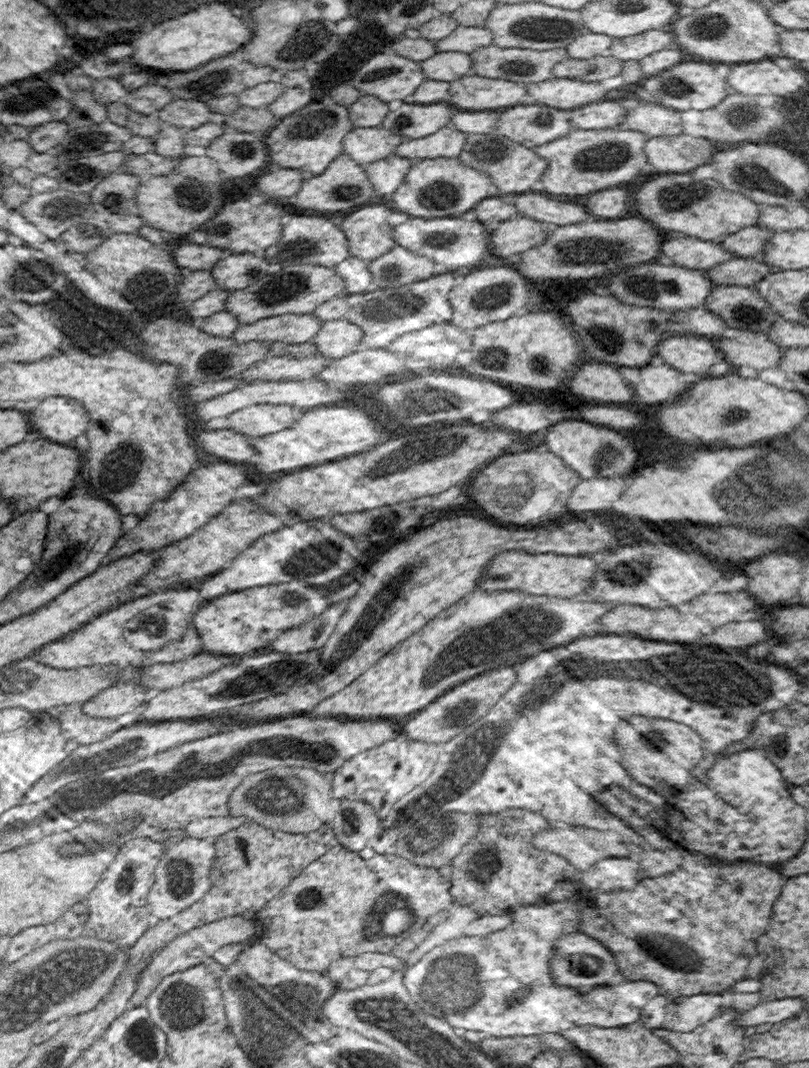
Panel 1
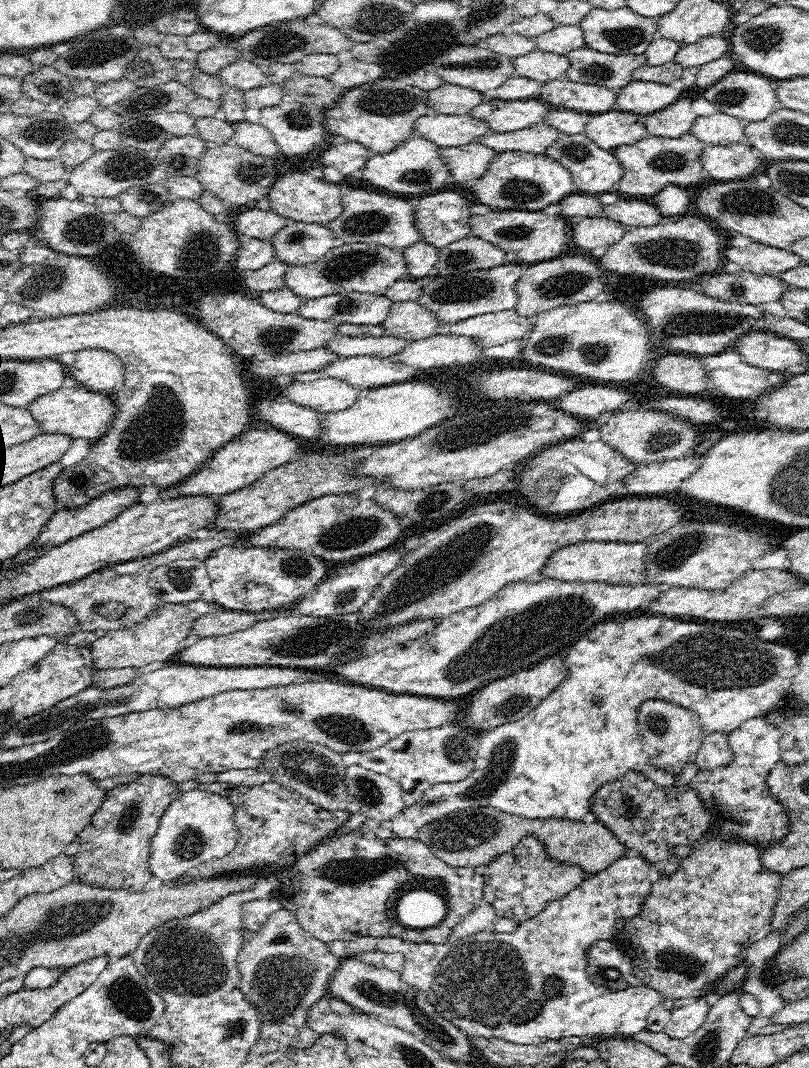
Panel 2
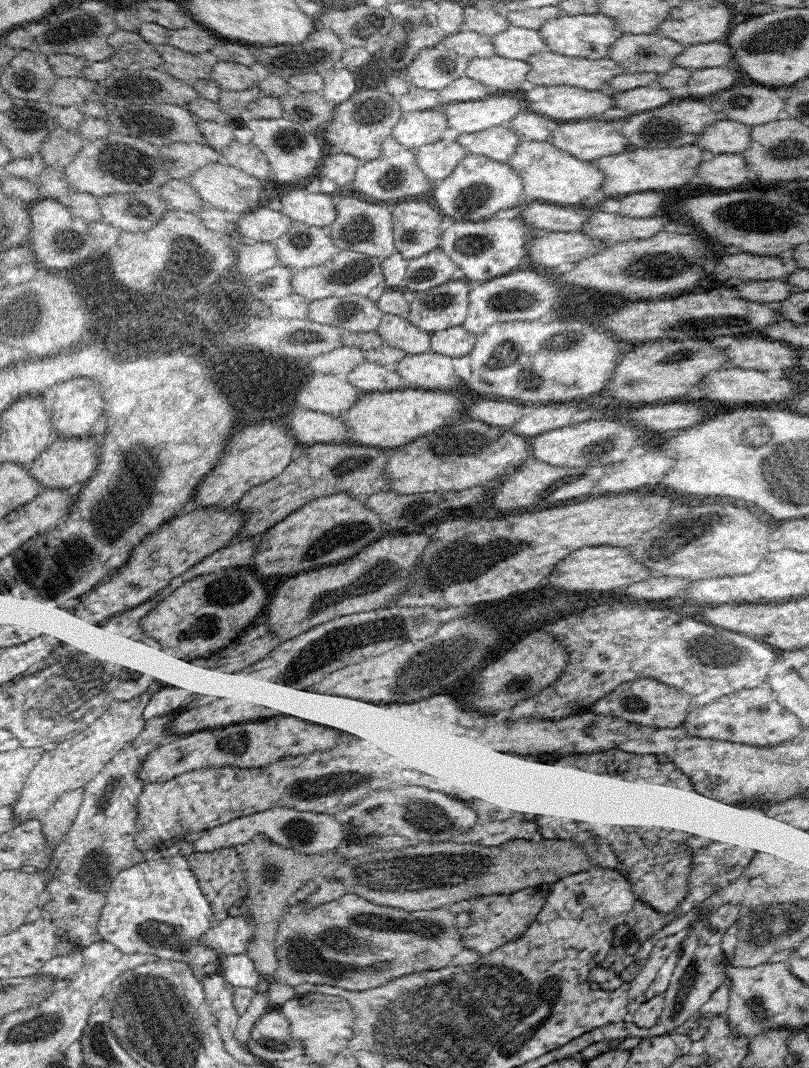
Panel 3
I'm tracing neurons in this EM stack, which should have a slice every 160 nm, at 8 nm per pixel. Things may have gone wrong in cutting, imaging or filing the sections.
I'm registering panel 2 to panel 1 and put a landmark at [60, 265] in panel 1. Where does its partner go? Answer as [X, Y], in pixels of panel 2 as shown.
[108, 219]

